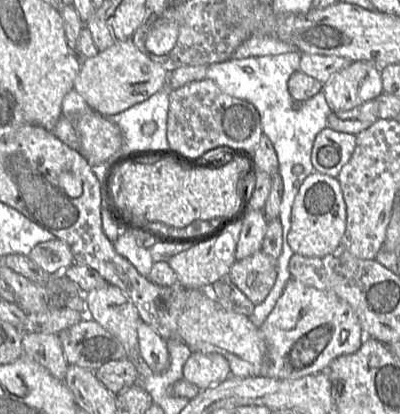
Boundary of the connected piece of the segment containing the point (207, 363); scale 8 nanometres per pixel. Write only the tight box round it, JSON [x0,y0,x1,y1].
[182,351,230,390]

